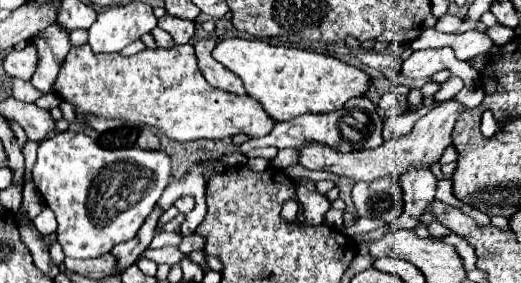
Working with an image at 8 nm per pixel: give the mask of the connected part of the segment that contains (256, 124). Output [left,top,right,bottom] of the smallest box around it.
[53,44,275,142]

